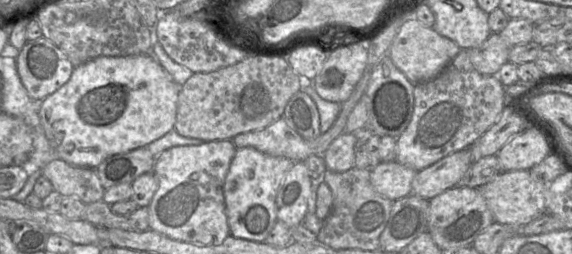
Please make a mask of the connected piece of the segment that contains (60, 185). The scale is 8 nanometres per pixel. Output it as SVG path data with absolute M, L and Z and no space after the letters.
M54 159L42 168L42 174L62 196L79 198L84 204L103 199L105 189L95 169L77 167Z

